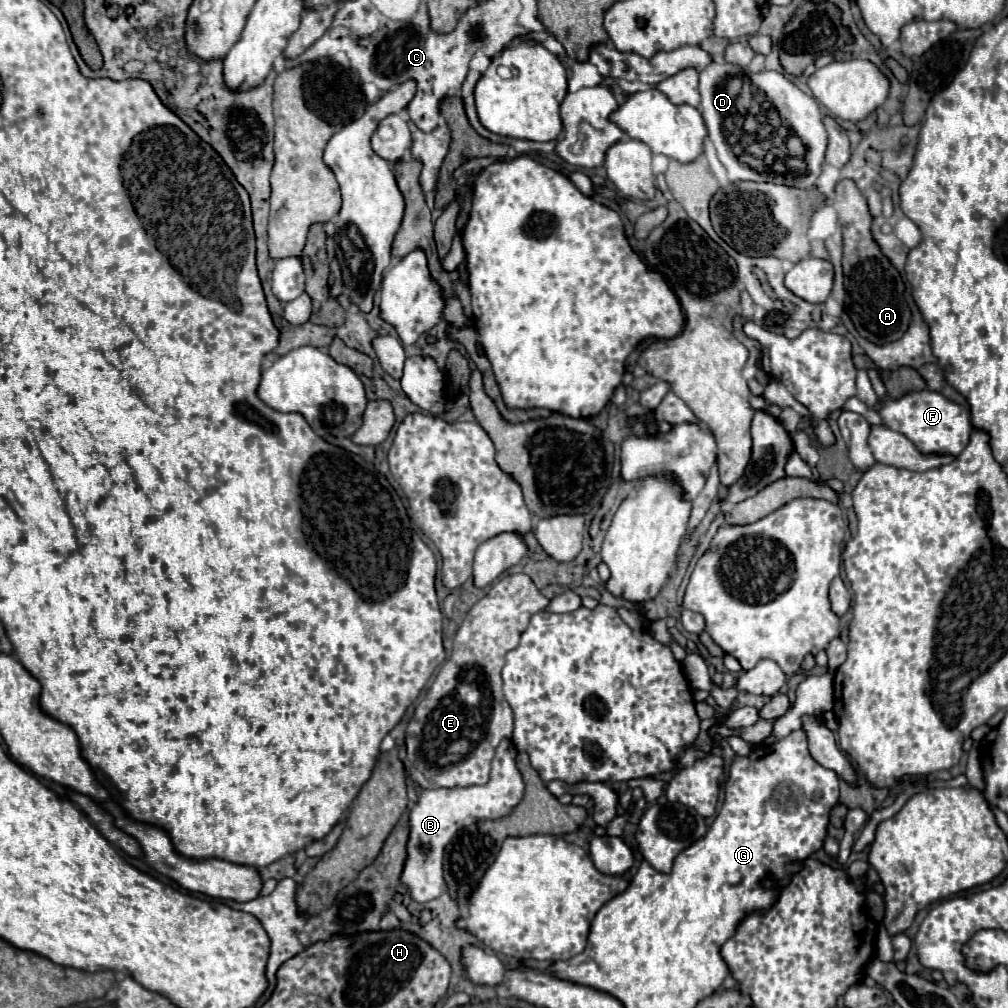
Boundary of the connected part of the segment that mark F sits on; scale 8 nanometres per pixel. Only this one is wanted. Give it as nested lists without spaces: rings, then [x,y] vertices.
[[[932,390],[912,392],[900,400],[886,400],[884,406],[880,408],[880,416],[884,420],[884,426],[910,438],[916,444],[916,448],[924,454],[934,452],[934,454],[958,456],[970,442],[972,422],[968,410]]]

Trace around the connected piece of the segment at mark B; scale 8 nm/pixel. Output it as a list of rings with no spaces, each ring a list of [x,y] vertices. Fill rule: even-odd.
[[[502,740],[492,760],[490,782],[484,786],[422,790],[416,806],[412,808],[408,816],[410,832],[408,832],[408,842],[406,842],[406,860],[404,860],[402,876],[400,876],[402,884],[410,890],[410,896],[414,902],[418,904],[430,902],[446,890],[446,884],[442,878],[442,854],[444,854],[446,844],[454,838],[458,830],[470,824],[476,824],[478,820],[504,818],[522,802],[524,782],[516,766],[516,754],[518,750],[512,744],[512,740]]]

